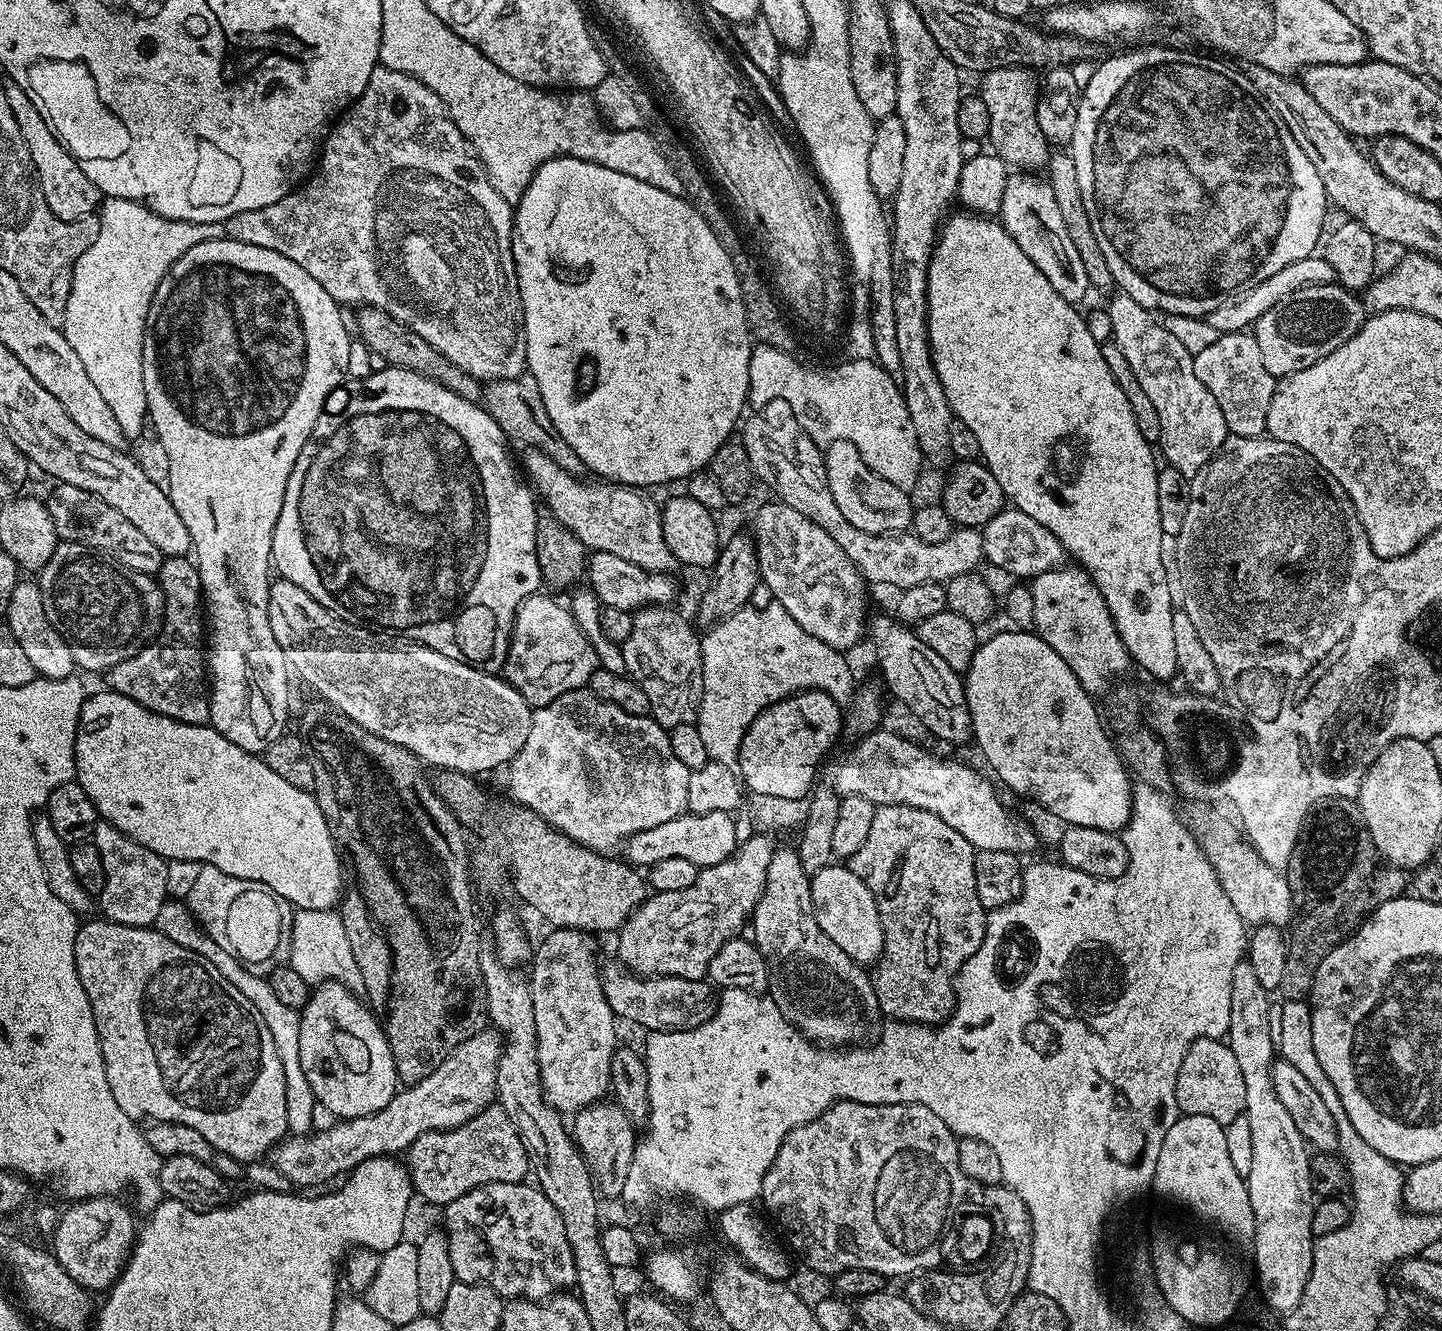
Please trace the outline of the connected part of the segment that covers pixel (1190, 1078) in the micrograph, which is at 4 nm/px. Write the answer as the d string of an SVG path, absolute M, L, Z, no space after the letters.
M1202 1036L1186 1050L1176 1083L1176 1107L1183 1115L1214 1118L1225 1125L1244 1115L1246 1106L1246 1081L1234 1058L1232 1049L1223 1039Z

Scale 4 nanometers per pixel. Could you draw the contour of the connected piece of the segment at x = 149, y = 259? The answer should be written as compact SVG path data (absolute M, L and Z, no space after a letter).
M107 197L98 209L100 229L98 238L94 238L94 246L78 258L72 275L70 298L66 302L66 314L62 331L66 342L74 346L74 354L86 366L86 374L98 386L106 406L118 418L118 426L122 426L125 437L132 438L146 428L148 420L148 403L146 402L146 386L144 385L144 337L149 327L148 311L152 305L154 294L162 282L162 278L190 250L190 246L198 246L198 242L225 239L223 224L203 224L202 222L186 222L171 220L149 210L147 204L139 204L136 200Z

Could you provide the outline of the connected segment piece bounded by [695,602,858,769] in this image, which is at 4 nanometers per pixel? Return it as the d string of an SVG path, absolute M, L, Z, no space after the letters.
M769 603L769 608L739 608L735 614L713 624L703 633L700 653L704 663L704 701L700 703L700 715L695 723L706 745L706 754L713 764L721 764L735 769L740 762L740 743L754 718L771 704L794 696L797 692L815 690L824 692L841 706L852 703L852 697L858 691L858 684L852 681L852 668L848 665L848 656L836 648L818 642L814 634L806 634L781 604Z

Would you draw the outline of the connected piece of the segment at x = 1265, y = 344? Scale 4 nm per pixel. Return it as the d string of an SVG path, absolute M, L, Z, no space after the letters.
M1339 283L1310 286L1294 293L1290 298L1278 302L1278 306L1270 306L1262 318L1254 326L1254 335L1258 342L1258 350L1262 350L1262 362L1266 362L1266 370L1277 378L1289 376L1298 370L1306 370L1306 366L1314 366L1314 362L1322 362L1326 354L1334 354L1338 346L1350 342L1354 334L1363 326L1366 309L1363 299L1355 291L1341 288Z

